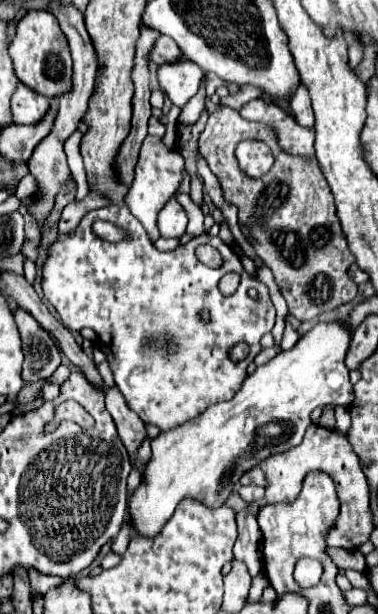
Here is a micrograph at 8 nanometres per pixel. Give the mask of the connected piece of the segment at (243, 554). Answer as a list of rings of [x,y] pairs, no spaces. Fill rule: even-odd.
[[[237,512],[237,526],[239,536],[235,542],[235,558],[245,562],[251,576],[257,576],[263,572],[263,558],[261,558],[261,530],[253,514],[249,512]]]

